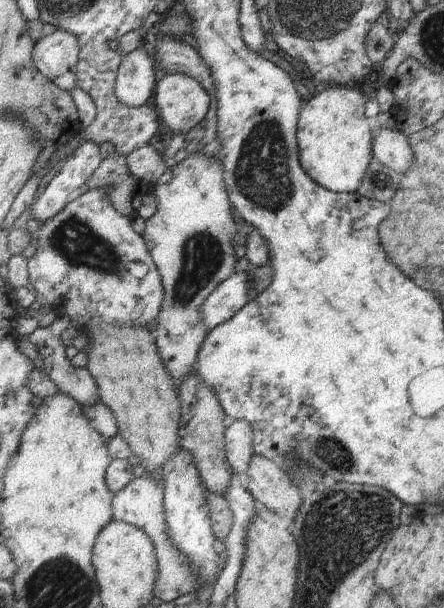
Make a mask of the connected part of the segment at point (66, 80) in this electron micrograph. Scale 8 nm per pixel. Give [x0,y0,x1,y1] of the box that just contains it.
[35,30,81,91]

